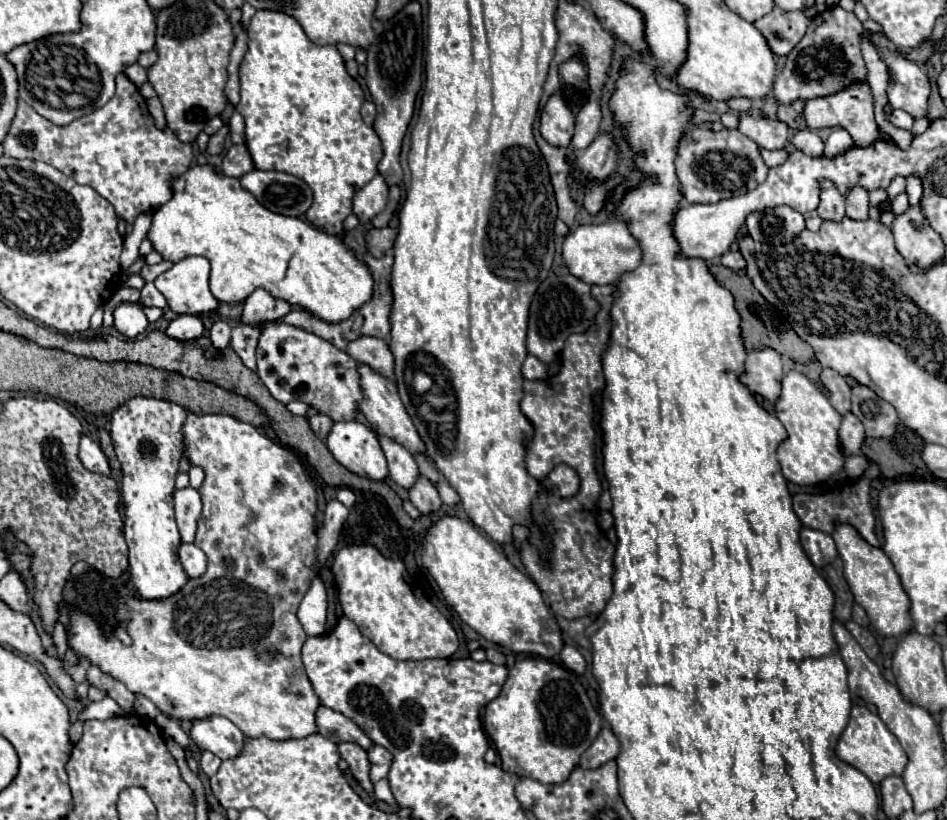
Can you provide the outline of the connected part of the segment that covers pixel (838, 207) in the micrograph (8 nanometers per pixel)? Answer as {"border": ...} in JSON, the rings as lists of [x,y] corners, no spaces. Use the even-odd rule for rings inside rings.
{"border":[[[820,179],[820,205],[816,211],[822,219],[832,219],[832,221],[840,221],[846,215],[844,197],[828,179]]]}

